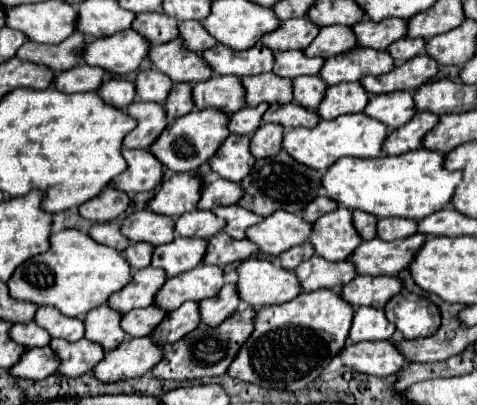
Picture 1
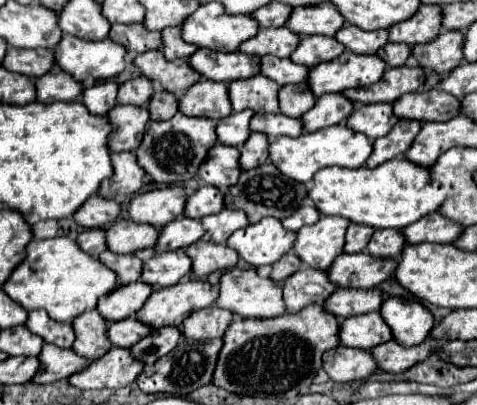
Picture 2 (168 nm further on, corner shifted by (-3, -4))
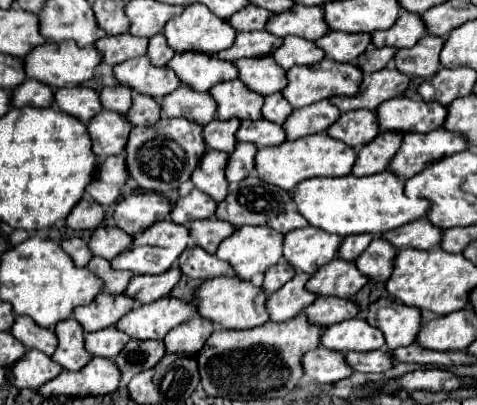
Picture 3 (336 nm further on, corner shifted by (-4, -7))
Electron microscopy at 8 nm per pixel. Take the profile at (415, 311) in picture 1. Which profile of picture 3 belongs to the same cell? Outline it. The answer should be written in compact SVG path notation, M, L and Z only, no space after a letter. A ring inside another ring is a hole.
M378 299L368 307L366 321L384 333L386 347L390 351L412 345L422 327L420 311L406 307L392 299Z

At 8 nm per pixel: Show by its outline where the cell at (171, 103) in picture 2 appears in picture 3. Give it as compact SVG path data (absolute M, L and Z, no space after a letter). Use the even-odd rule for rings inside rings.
M134 93L132 107L124 115L126 115L128 123L132 123L132 125L152 125L160 119L160 105L156 99L148 97L148 95Z

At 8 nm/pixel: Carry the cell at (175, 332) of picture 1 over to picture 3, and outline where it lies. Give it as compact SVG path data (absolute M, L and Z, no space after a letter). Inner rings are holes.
M130 339L124 351L116 355L114 363L122 375L136 375L140 371L152 369L164 357L164 343L162 341L140 341Z

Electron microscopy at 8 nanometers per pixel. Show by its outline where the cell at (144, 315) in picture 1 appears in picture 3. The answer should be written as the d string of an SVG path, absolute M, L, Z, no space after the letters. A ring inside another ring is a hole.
M108 327L104 331L94 331L88 333L84 339L84 347L92 357L104 357L104 359L114 359L120 349L130 341L128 335L118 331L116 327Z

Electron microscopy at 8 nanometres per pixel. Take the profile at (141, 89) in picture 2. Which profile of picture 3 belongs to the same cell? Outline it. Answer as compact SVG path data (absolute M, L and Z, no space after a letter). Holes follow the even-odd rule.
M114 85L114 87L104 87L100 91L100 103L108 111L128 111L132 105L132 91L126 85Z

